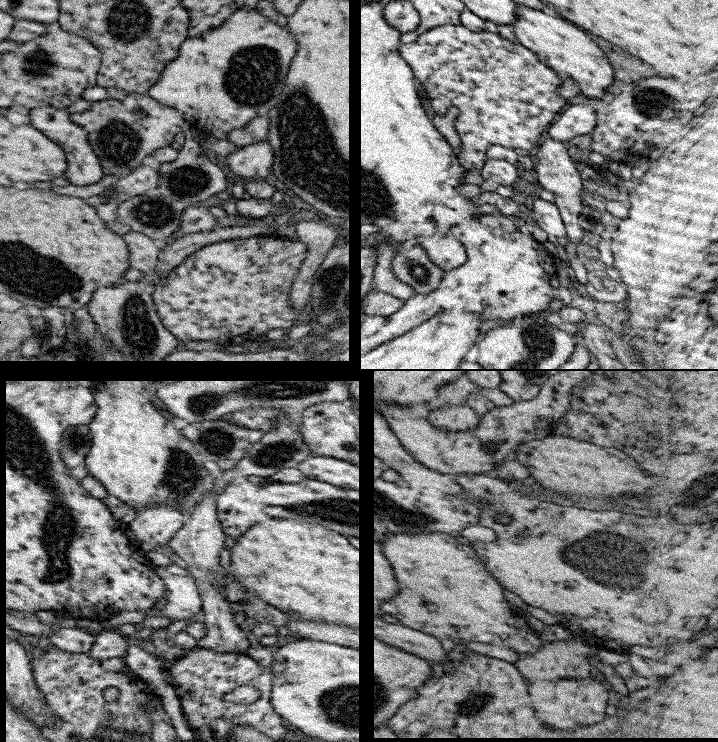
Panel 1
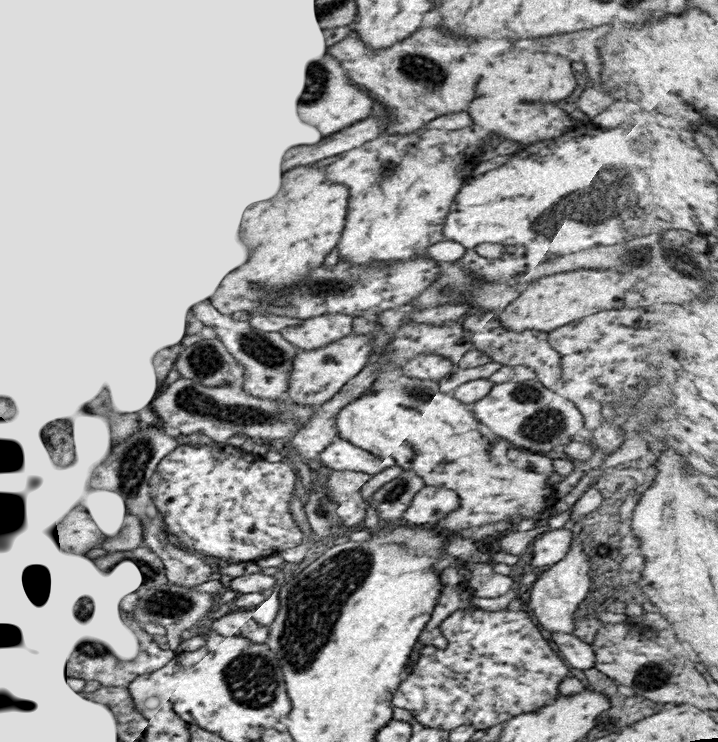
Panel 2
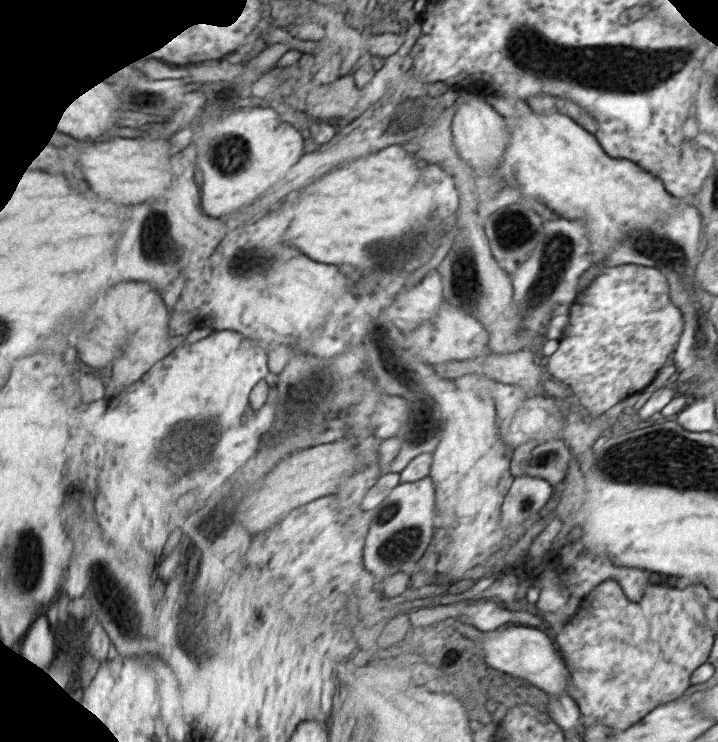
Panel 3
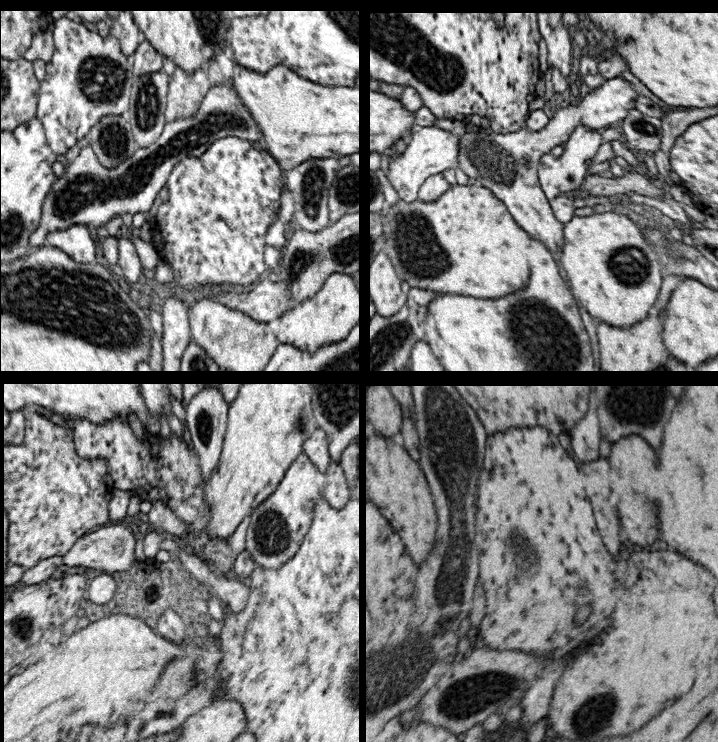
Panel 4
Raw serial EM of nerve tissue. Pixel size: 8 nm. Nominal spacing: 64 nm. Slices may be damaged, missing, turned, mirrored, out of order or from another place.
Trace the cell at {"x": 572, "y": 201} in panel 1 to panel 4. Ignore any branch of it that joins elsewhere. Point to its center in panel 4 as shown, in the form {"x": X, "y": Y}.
{"x": 108, "y": 547}

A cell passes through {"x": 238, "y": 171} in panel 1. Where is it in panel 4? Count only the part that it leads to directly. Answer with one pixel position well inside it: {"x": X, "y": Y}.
{"x": 77, "y": 240}

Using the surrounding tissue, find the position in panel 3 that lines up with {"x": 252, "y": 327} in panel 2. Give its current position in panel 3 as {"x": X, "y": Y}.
{"x": 450, "y": 242}

